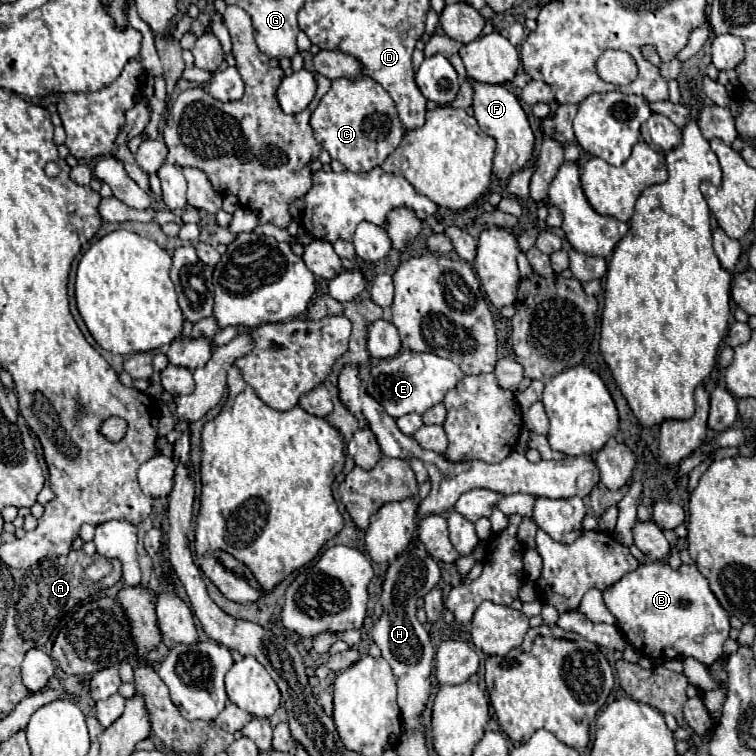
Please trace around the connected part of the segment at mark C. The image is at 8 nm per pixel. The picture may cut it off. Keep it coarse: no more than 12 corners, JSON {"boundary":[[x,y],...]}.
{"boundary":[[370,77],[332,81],[310,117],[346,169],[382,165],[404,127]]}

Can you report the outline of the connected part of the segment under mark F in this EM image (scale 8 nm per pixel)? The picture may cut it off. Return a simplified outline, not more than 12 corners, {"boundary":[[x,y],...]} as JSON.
{"boundary":[[472,79],[474,117],[498,143],[494,175],[530,161],[534,133],[508,87]]}

